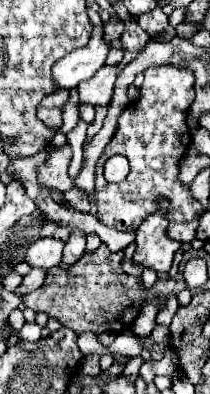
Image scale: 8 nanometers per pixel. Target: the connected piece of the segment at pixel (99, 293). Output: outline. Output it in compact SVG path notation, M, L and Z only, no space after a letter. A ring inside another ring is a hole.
M100 244L94 252L84 252L72 266L62 268L54 266L50 268L44 284L34 290L32 294L24 296L24 304L32 308L34 312L46 312L50 318L56 318L62 326L74 330L76 334L94 332L124 332L130 328L130 324L140 316L142 304L148 298L160 298L160 308L166 306L166 298L170 294L178 294L184 290L184 278L176 280L164 280L158 278L156 284L146 288L142 284L142 276L126 274L122 270L124 250L122 252L110 252L106 244Z

